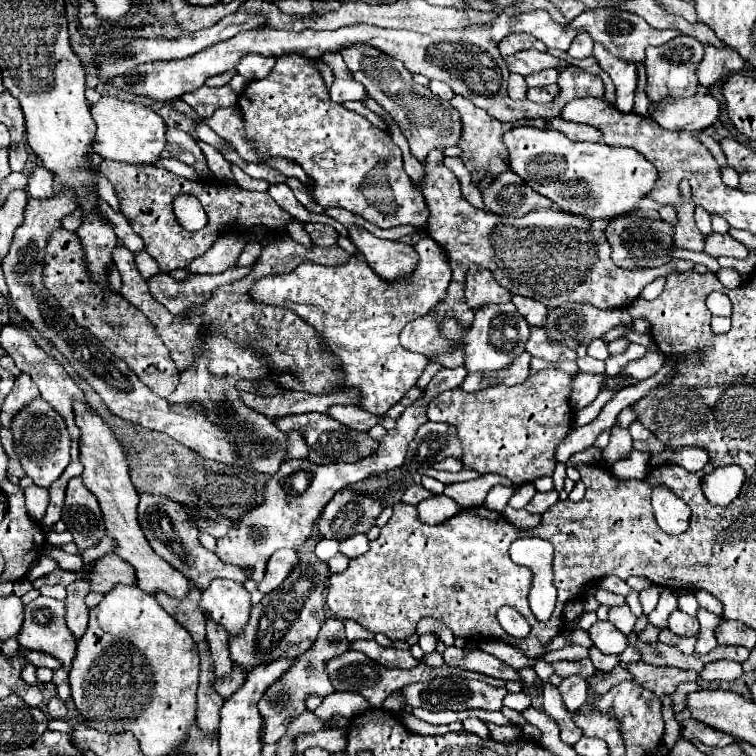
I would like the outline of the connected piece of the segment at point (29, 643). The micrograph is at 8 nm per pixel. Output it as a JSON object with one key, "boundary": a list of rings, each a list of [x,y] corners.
{"boundary":[[[38,596],[36,600],[32,600],[24,608],[24,626],[22,626],[20,634],[18,634],[18,642],[20,642],[22,648],[44,652],[44,654],[50,654],[50,656],[58,658],[62,662],[64,670],[68,672],[70,666],[72,666],[72,658],[76,656],[76,638],[68,630],[66,620],[64,620],[64,614],[66,614],[64,602],[54,600],[54,598]]]}

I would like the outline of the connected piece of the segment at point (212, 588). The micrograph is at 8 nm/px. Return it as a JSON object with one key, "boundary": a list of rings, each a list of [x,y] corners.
{"boundary":[[[214,580],[200,600],[200,610],[208,620],[220,622],[230,636],[238,636],[250,618],[250,594],[244,584],[232,580]]]}

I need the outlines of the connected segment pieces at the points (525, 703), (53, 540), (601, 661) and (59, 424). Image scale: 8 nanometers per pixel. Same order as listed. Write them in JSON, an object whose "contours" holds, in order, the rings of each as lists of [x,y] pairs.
{"contours":[[[[508,692],[508,696],[504,696],[504,706],[522,712],[522,710],[526,710],[530,706],[530,696],[524,694],[524,692],[518,692],[518,694]]],[[[51,530],[46,533],[46,541],[49,541],[49,544],[51,543],[52,545],[60,546],[72,542],[73,537],[68,530],[62,533],[57,533]]],[[[592,646],[588,652],[590,652],[590,660],[594,662],[594,666],[598,670],[602,670],[602,672],[610,672],[614,666],[618,666],[618,658],[616,656],[606,656],[596,646]]],[[[36,398],[14,418],[12,434],[16,442],[16,452],[26,474],[34,480],[36,486],[50,488],[50,484],[58,480],[64,468],[70,464],[70,434],[64,420],[48,406],[46,400]]]]}

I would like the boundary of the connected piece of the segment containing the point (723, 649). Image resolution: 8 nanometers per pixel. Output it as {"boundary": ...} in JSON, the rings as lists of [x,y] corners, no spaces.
{"boundary":[[[716,646],[712,652],[702,656],[702,662],[716,662],[716,660],[736,660],[736,662],[744,662],[748,658],[750,650],[744,646]]]}

